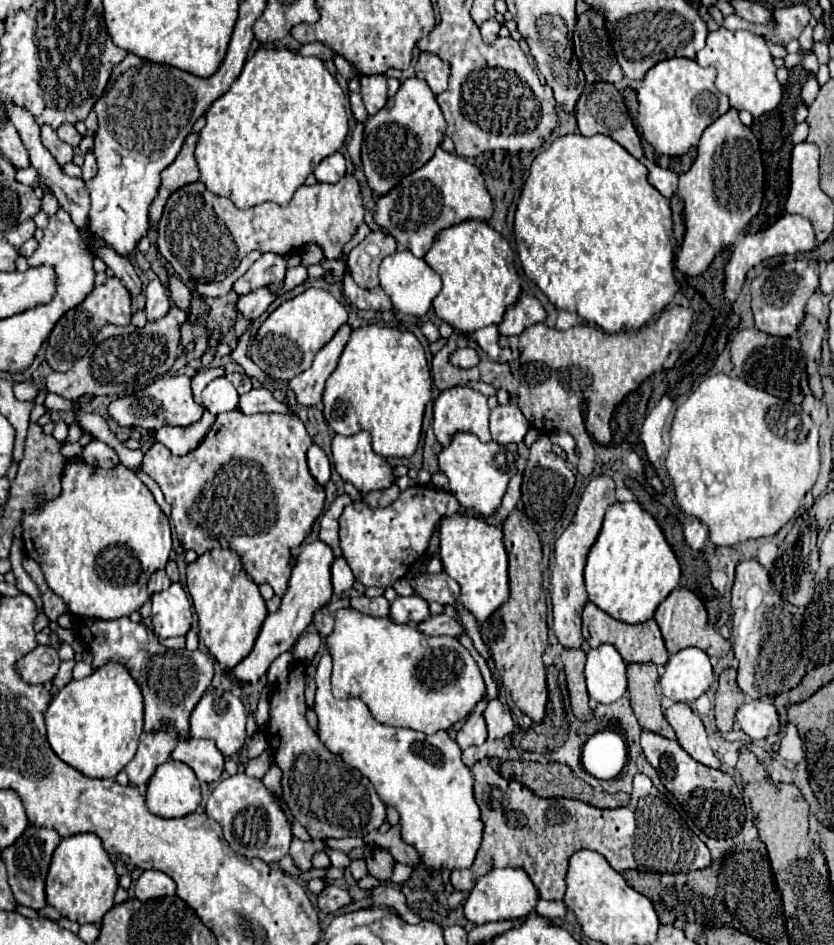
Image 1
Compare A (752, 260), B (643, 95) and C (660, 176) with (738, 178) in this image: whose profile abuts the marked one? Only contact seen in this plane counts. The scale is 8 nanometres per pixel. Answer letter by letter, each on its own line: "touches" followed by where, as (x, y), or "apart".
A: touches (737, 238)
B: touches (716, 119)
C: touches (677, 183)

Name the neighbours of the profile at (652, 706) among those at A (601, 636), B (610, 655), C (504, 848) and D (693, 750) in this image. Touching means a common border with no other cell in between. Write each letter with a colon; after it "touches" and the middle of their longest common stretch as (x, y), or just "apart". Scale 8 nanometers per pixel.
A: touches (643, 663)
B: touches (626, 678)
C: touches (633, 711)
D: touches (669, 724)

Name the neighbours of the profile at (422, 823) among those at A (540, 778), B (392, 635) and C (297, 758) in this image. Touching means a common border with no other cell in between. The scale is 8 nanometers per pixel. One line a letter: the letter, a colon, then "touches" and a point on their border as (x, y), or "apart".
A: apart
B: touches (368, 707)
C: touches (352, 767)

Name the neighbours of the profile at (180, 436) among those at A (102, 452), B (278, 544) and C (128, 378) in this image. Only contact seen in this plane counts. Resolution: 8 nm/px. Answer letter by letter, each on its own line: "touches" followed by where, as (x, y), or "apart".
A: apart
B: touches (191, 449)
C: apart

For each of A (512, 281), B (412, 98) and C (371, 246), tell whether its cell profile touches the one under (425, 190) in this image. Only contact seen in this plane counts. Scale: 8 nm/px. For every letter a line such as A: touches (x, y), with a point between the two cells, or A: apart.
A: touches (451, 225)
B: touches (408, 174)
C: touches (390, 235)

